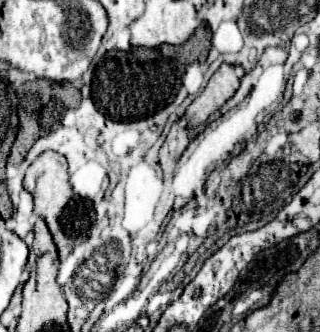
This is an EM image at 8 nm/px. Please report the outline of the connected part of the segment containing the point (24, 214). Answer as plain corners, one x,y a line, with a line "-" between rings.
22,193
22,199
20,199
20,205
18,205
18,211
16,211
16,233
20,237
26,237
26,233
32,229
32,201
28,201
28,193

